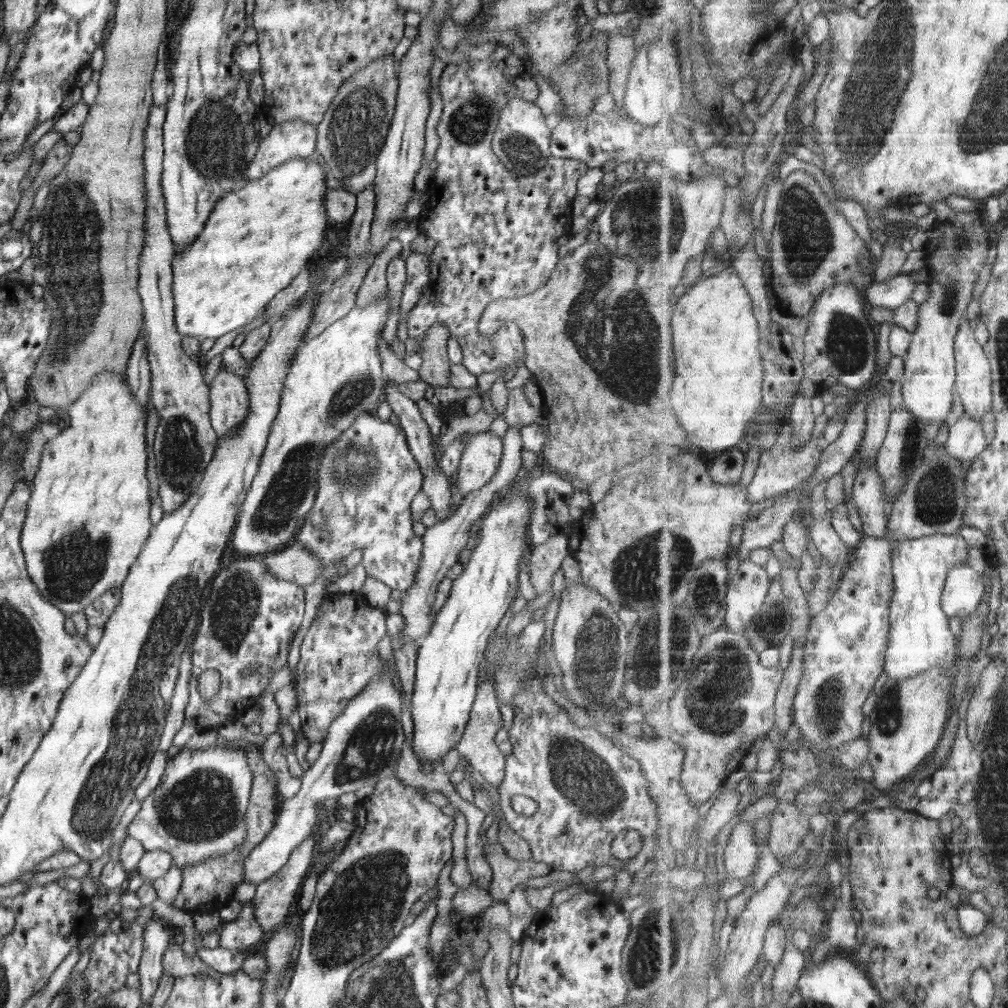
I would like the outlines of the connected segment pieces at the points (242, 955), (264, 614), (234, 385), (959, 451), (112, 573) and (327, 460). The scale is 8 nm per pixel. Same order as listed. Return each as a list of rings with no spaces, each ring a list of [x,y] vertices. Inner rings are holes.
[[[224,948],[197,950],[198,957],[204,962],[208,968],[224,974],[234,974],[242,970],[242,964],[248,960],[251,950],[227,950]]]
[[[258,557],[241,558],[240,562],[234,562],[228,568],[220,570],[218,576],[213,578],[208,603],[199,612],[199,625],[190,645],[192,670],[189,698],[185,708],[186,723],[194,724],[198,731],[219,729],[222,725],[234,721],[234,714],[240,715],[240,710],[251,707],[248,706],[248,702],[252,702],[252,698],[259,698],[264,690],[267,690],[272,673],[288,665],[290,642],[304,618],[304,606],[304,587],[274,576]],[[254,664],[257,664],[257,667],[255,671],[250,672],[247,668]],[[210,669],[219,672],[220,692],[212,700],[204,702],[198,694],[198,679],[204,671]]]
[[[223,363],[219,367],[218,374],[213,378],[209,387],[209,401],[211,426],[216,432],[217,439],[226,439],[232,431],[236,431],[248,417],[250,397],[245,379],[227,370]]]
[[[965,413],[950,426],[950,438],[946,443],[948,450],[969,467],[988,449],[988,436],[981,422],[970,413]]]
[[[108,371],[97,374],[89,384],[89,387],[67,407],[67,416],[70,417],[70,426],[60,430],[56,438],[48,440],[42,452],[42,459],[36,476],[32,484],[32,492],[27,505],[27,513],[25,523],[20,537],[20,544],[25,558],[27,573],[38,587],[40,594],[50,604],[54,604],[64,614],[70,616],[75,612],[84,610],[93,600],[96,600],[103,592],[107,590],[121,587],[124,579],[128,576],[130,568],[136,563],[138,555],[142,553],[142,548],[146,542],[147,536],[152,528],[150,518],[151,501],[150,488],[145,475],[148,468],[148,452],[146,452],[146,414],[144,414],[143,406],[135,399],[131,393],[129,382],[118,373]]]
[[[364,412],[356,417],[356,422],[344,435],[340,435],[338,442],[327,444],[324,454],[320,456],[316,500],[294,535],[293,542],[303,544],[306,551],[314,553],[324,567],[346,559],[354,550],[360,550],[367,574],[391,589],[404,592],[414,582],[420,568],[424,545],[423,539],[412,531],[410,519],[410,504],[421,491],[423,475],[402,432],[389,421],[382,422],[375,412]]]

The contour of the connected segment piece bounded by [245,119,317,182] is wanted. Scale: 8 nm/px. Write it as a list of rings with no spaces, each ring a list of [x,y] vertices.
[[[302,119],[275,124],[266,138],[261,139],[259,142],[258,150],[245,172],[247,182],[254,179],[261,179],[269,170],[280,166],[280,164],[286,161],[310,157],[315,151],[317,143],[316,129],[316,125],[304,122]]]

